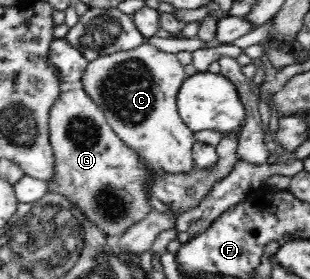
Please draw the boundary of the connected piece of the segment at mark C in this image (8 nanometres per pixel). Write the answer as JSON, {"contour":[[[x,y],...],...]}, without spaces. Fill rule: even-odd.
{"contour":[[[145,42],[134,50],[104,55],[89,62],[82,76],[82,83],[92,101],[103,112],[112,131],[126,147],[134,151],[134,155],[142,163],[166,174],[188,174],[196,169],[192,155],[195,137],[180,119],[176,105],[178,90],[186,77],[185,66],[178,60],[176,53],[159,50]]]}

